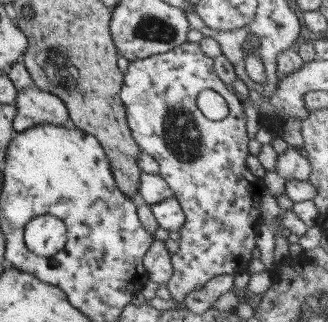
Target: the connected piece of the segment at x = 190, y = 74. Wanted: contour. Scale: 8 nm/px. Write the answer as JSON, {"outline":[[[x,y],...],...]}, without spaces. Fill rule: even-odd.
{"outline":[[[186,41],[166,53],[129,62],[121,85],[121,101],[132,137],[144,153],[160,164],[159,174],[167,181],[185,215],[184,225],[179,231],[179,249],[171,254],[173,274],[164,285],[170,291],[171,299],[178,302],[183,302],[185,295],[208,283],[217,274],[248,270],[262,221],[261,197],[269,191],[263,178],[254,176],[246,163],[249,139],[243,99],[234,89],[214,89],[218,81],[220,78],[214,69],[210,69],[210,57],[202,52],[200,44]],[[207,89],[216,91],[225,99],[229,107],[225,119],[210,121],[200,112],[198,95]]]}

